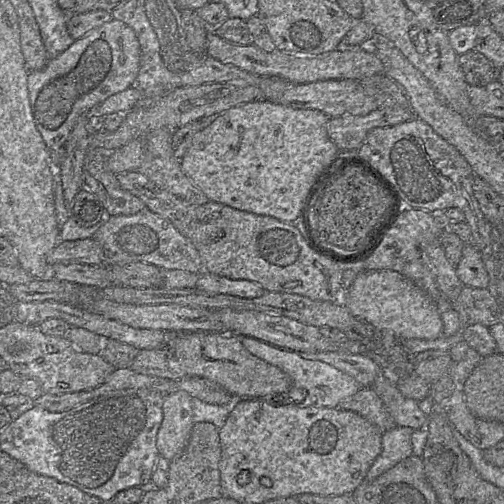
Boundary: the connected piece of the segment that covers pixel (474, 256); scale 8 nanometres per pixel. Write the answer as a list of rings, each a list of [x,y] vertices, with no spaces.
[[[466,244],[460,262],[456,265],[458,278],[472,288],[485,289],[489,286],[489,275],[480,251],[472,244]]]

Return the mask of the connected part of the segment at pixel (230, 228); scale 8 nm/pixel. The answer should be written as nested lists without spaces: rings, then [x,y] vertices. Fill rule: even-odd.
[[[139,171],[125,172],[117,175],[117,178],[122,189],[138,197],[151,212],[170,221],[180,234],[193,243],[202,260],[202,271],[233,280],[252,281],[259,284],[265,292],[296,294],[315,301],[341,301],[342,265],[316,253],[295,223],[286,223],[271,216],[238,210],[214,201],[204,205],[190,204],[159,188]]]

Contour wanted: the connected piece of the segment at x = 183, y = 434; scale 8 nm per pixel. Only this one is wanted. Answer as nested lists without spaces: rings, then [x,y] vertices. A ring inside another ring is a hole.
[[[175,391],[165,396],[163,420],[157,433],[156,447],[161,457],[167,461],[174,459],[186,447],[194,425],[192,397],[185,391]]]

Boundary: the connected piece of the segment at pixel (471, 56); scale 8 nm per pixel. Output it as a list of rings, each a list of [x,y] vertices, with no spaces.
[[[475,49],[459,55],[459,64],[468,85],[484,86],[497,79],[498,70]]]

